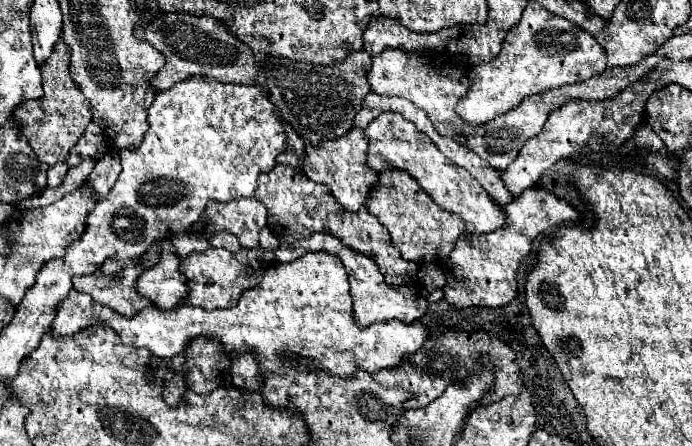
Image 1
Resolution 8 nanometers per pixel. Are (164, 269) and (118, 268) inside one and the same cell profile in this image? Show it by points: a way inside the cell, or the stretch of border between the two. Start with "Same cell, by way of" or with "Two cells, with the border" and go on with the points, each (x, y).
Two cells, with the border (141, 271), (136, 283), (136, 289), (140, 295), (145, 295), (148, 299), (151, 299), (154, 306)

